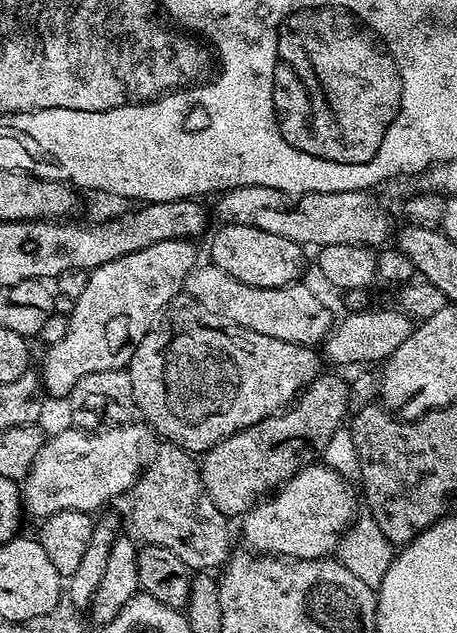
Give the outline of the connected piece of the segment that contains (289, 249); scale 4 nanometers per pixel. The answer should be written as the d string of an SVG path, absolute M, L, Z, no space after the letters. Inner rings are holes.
M228 223L222 226L209 245L208 260L227 271L227 275L239 279L239 283L264 289L278 289L302 280L301 272L305 269L306 250L299 242L293 242L281 235L273 235L257 226Z

